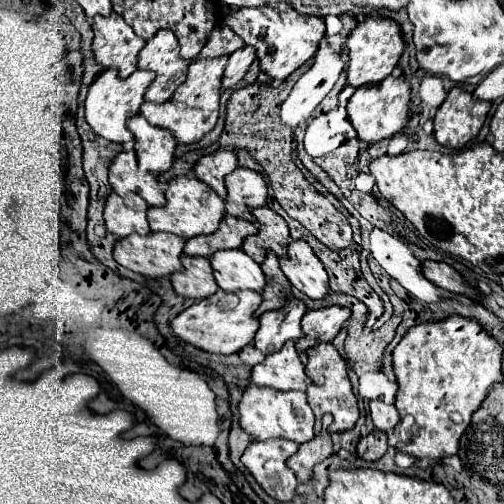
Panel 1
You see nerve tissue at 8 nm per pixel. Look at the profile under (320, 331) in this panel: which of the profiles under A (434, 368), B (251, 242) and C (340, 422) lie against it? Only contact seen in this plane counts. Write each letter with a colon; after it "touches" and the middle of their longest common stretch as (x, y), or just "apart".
A: apart
B: apart
C: touches (323, 341)

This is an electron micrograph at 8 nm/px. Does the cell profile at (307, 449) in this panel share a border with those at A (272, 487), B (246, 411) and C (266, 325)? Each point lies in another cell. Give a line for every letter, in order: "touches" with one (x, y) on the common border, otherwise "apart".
A: touches (290, 467)
B: touches (307, 440)
C: apart

